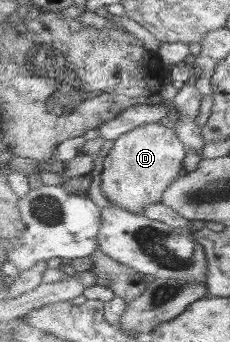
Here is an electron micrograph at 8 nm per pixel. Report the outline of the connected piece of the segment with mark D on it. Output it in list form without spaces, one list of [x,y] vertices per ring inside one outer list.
[[[146,123],[114,141],[102,162],[100,189],[112,205],[143,214],[150,205],[161,203],[163,194],[180,177],[187,152],[188,147],[173,127]]]

